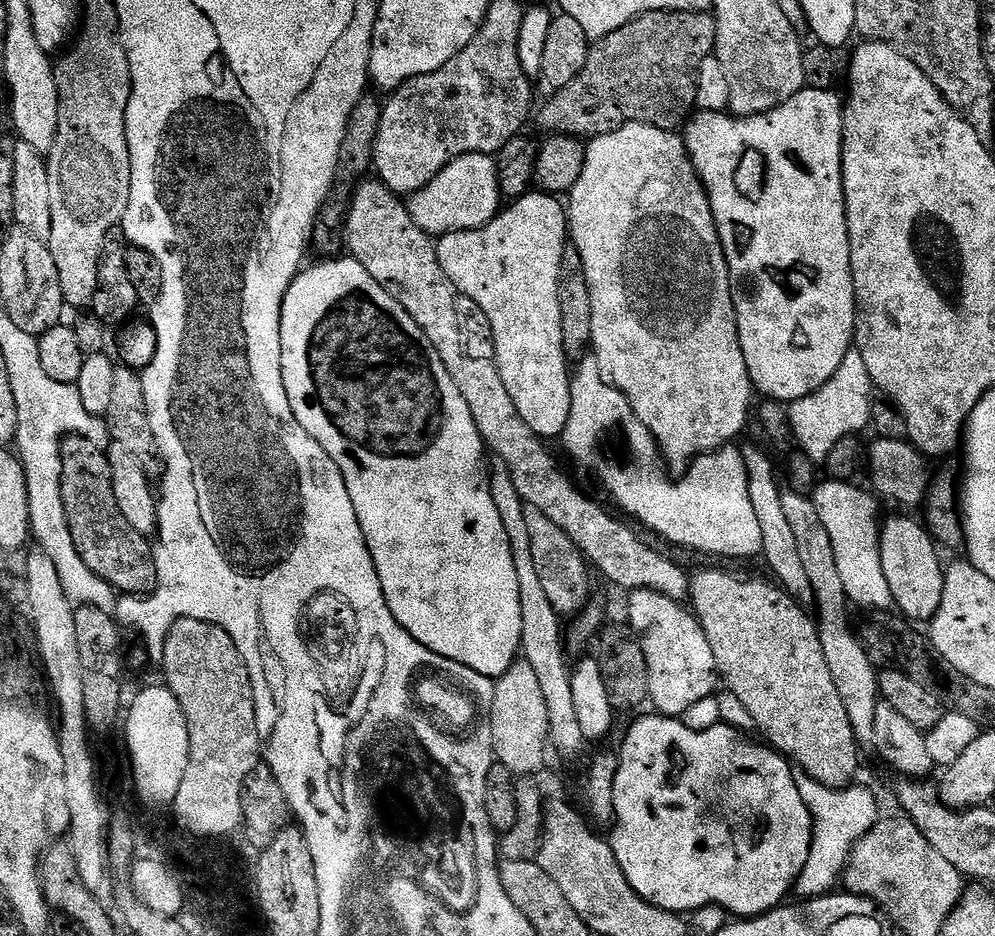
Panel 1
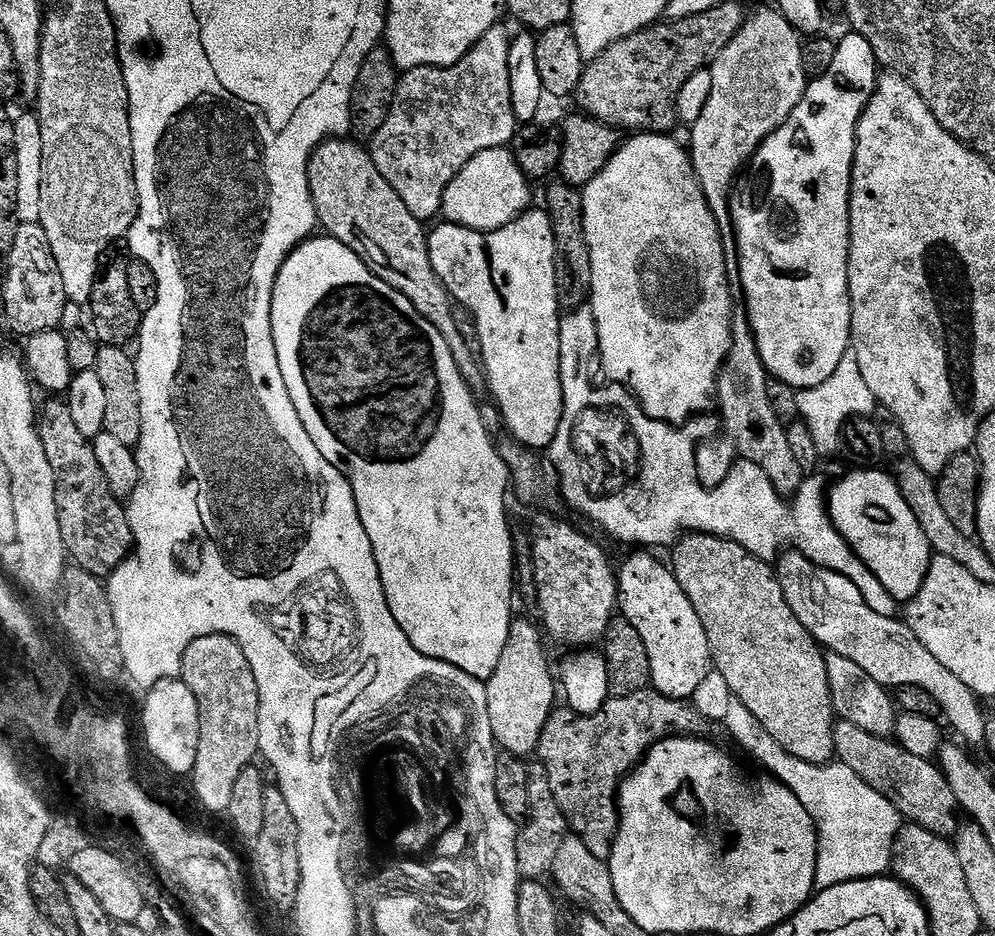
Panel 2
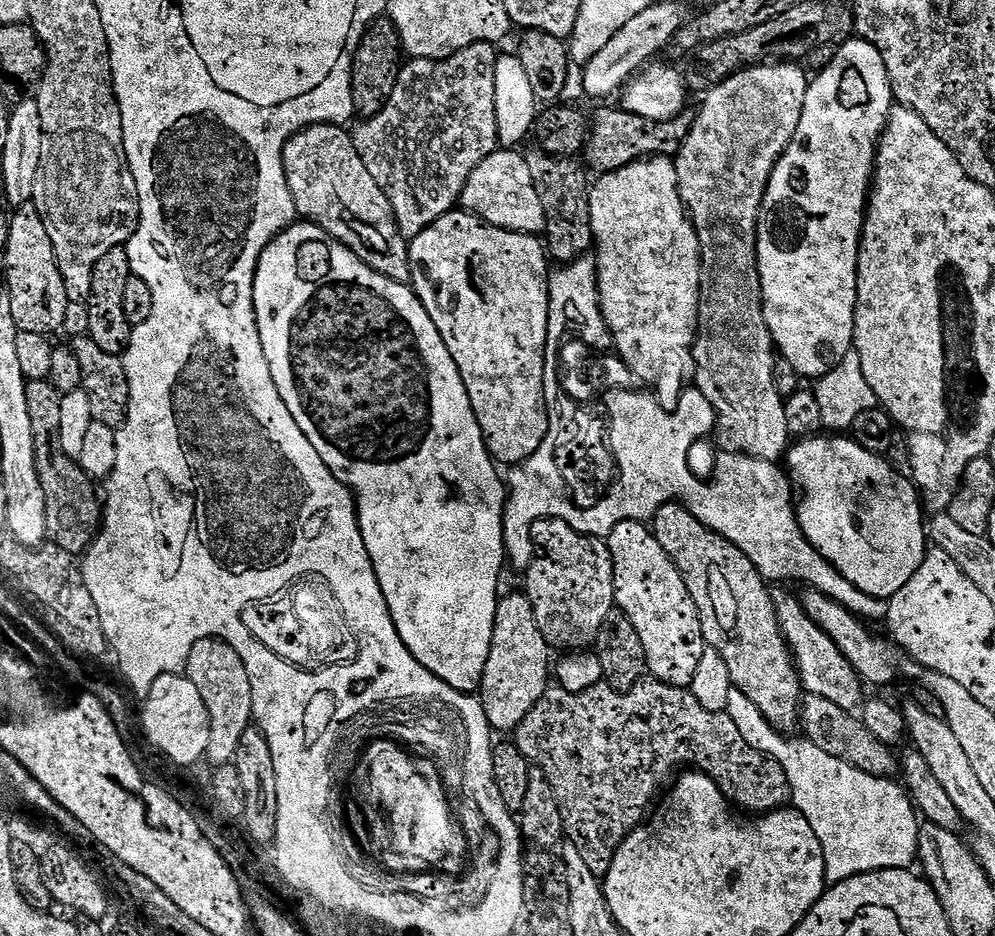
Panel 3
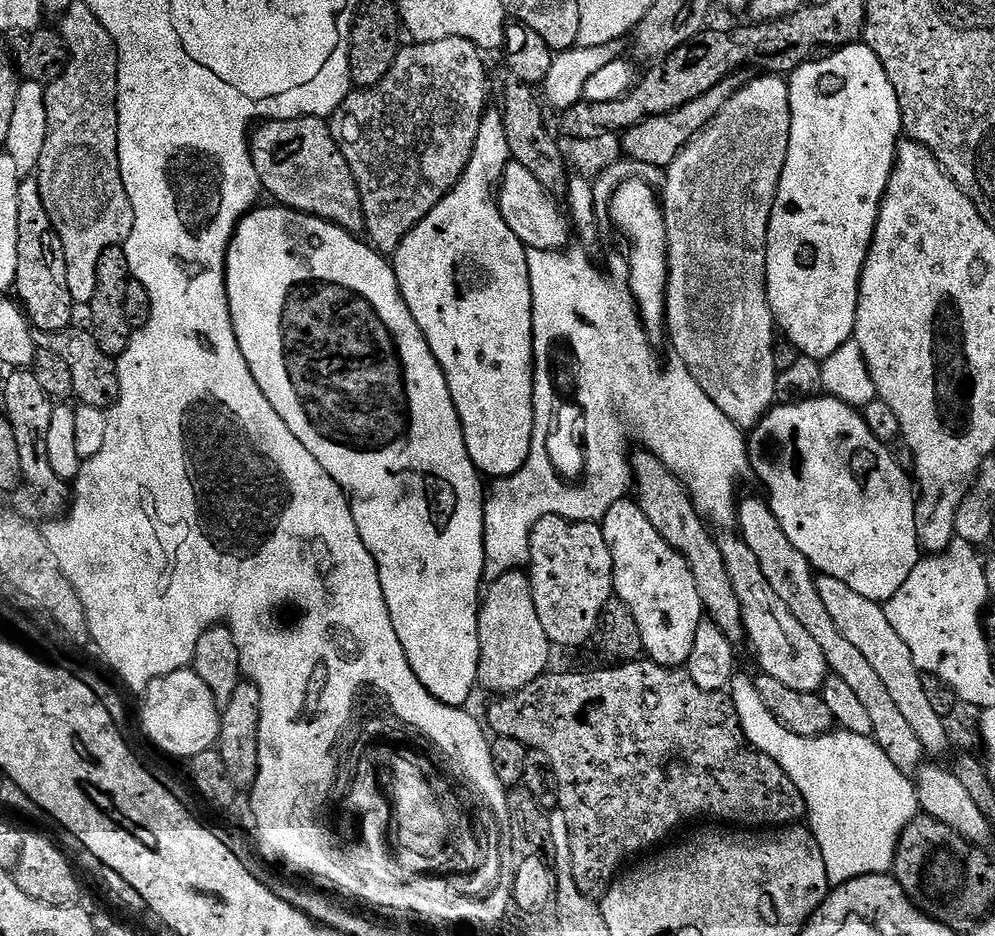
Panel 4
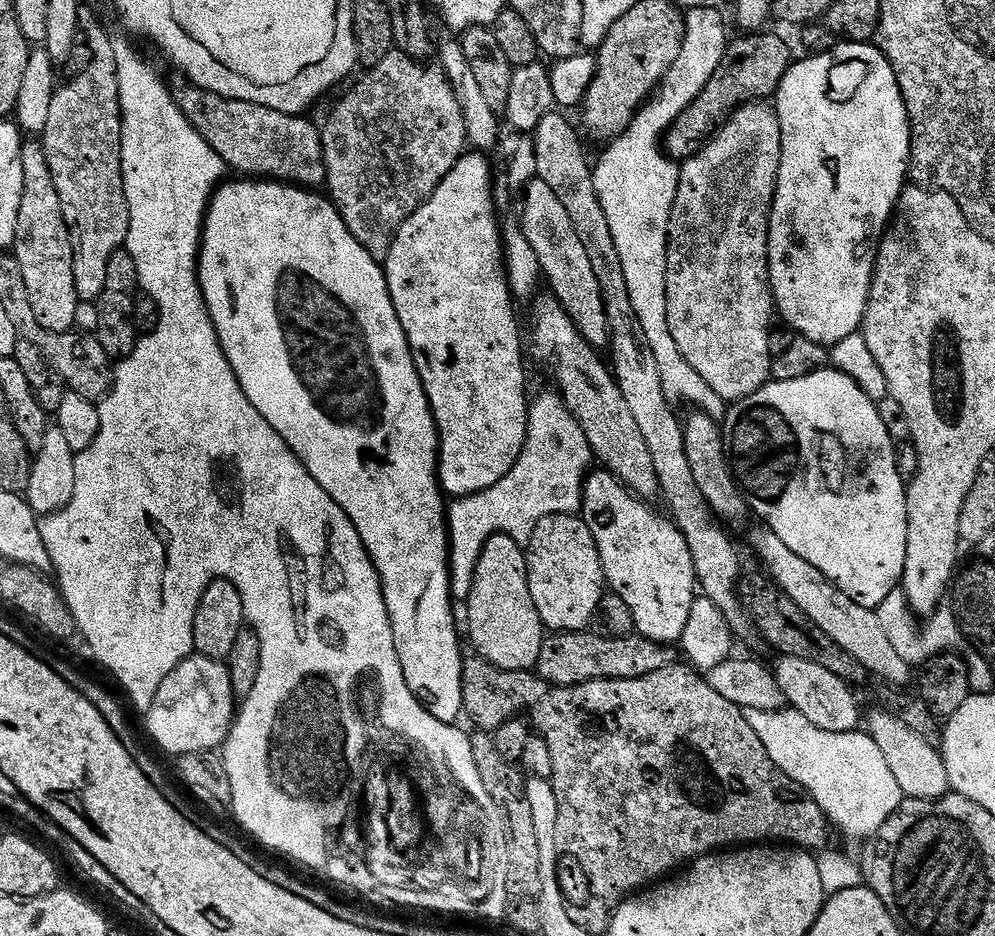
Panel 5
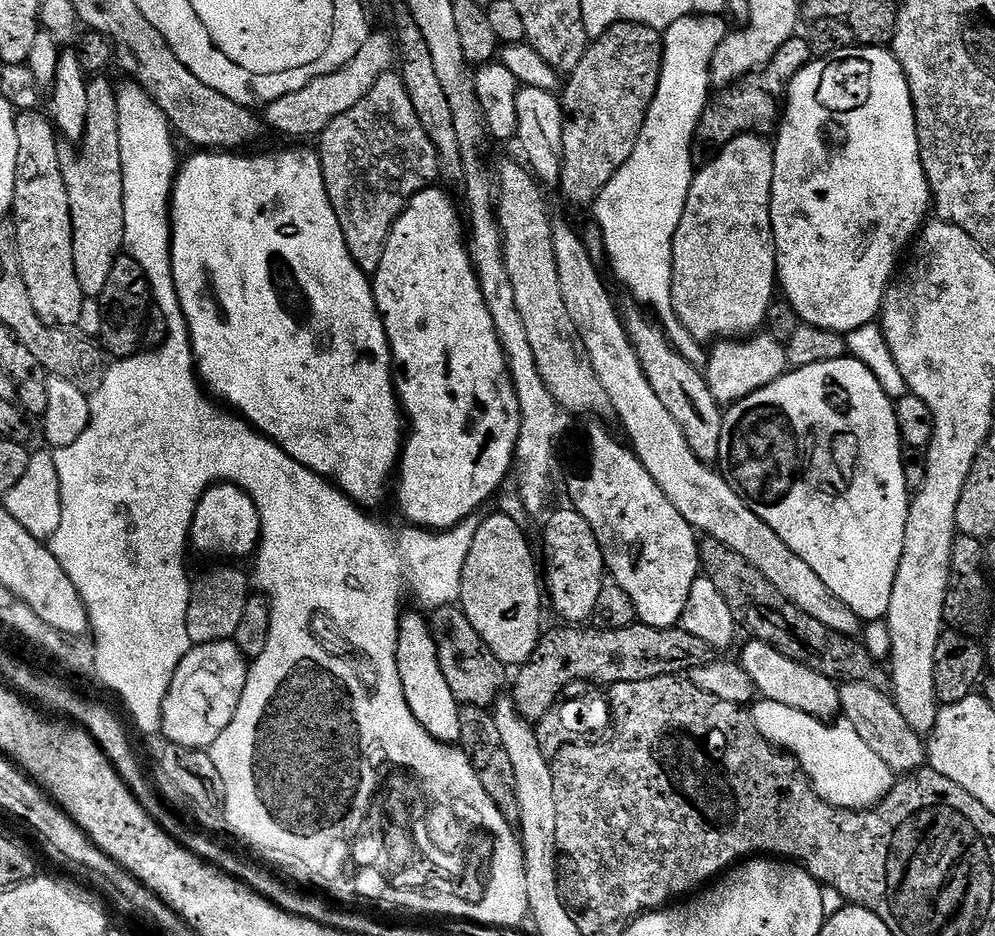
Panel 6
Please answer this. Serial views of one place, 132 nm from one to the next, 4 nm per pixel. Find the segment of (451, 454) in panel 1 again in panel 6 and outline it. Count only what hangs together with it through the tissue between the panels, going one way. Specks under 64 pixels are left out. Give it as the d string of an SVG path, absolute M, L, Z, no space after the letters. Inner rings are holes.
M288 148L285 152L260 152L257 156L244 156L248 154L237 154L232 150L200 150L188 161L186 159L179 165L176 173L175 184L172 187L170 197L170 215L172 218L172 269L174 270L174 286L178 290L178 300L182 306L182 314L188 323L188 333L192 339L192 352L196 356L196 371L202 381L203 387L217 401L223 402L229 409L235 410L243 419L247 420L256 431L263 436L273 440L276 445L290 458L294 458L302 466L306 466L311 472L317 472L325 480L336 485L349 500L353 500L365 510L373 510L384 500L384 495L388 492L388 483L393 483L394 473L400 463L402 451L402 441L406 436L406 420L402 415L400 398L396 395L396 382L394 379L394 369L392 366L392 351L390 342L386 338L384 323L380 317L380 311L376 309L376 295L372 292L372 280L369 273L364 272L354 258L350 258L350 250L346 250L346 238L342 238L342 226L338 226L338 214L334 214L334 206L330 206L330 198L326 194L326 182L322 174L319 155L308 148ZM405 611L400 618L398 630L398 650L396 651L398 674L406 694L406 702L418 718L418 722L435 740L443 744L455 745L460 738L460 710L462 705L450 694L450 685L438 666L438 650L432 637L429 621L416 612Z

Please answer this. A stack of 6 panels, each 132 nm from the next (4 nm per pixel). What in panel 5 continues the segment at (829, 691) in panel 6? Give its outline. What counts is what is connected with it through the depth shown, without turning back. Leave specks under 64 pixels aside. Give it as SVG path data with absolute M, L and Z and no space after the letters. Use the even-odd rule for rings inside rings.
M780 656L774 664L776 681L782 686L782 694L787 707L795 708L808 724L818 726L818 730L827 732L854 732L861 727L862 712L856 701L854 688L847 684L838 674L830 674L823 666L815 662L806 662L802 658Z

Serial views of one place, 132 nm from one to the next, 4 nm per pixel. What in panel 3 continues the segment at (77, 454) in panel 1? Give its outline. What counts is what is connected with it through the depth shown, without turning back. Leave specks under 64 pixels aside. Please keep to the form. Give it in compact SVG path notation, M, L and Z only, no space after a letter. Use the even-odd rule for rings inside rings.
M47 379L29 381L26 406L29 407L30 422L34 427L36 465L43 493L46 494L48 536L55 547L82 556L99 536L103 505L95 481L85 473L79 461L72 460L62 448L61 398L61 392Z

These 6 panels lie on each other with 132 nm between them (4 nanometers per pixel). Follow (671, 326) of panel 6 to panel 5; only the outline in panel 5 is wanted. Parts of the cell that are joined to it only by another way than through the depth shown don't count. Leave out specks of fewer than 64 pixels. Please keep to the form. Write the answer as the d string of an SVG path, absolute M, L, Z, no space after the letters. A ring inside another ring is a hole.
M719 7L715 8L690 8L687 9L686 15L684 17L684 42L682 44L682 54L678 54L678 62L674 62L672 69L668 71L668 75L664 77L664 83L660 85L658 91L645 103L644 107L637 112L636 116L630 122L630 126L624 131L623 135L623 144L624 148L628 153L625 154L621 160L616 160L612 164L612 160L608 156L604 156L600 161L595 161L594 164L594 186L602 194L608 194L608 191L612 192L632 192L632 228L636 233L633 234L632 240L632 256L631 252L624 257L624 269L626 270L626 286L630 286L630 298L634 302L634 314L638 314L638 318L642 322L642 330L646 330L646 342L650 342L650 350L654 350L654 354L658 358L658 370L662 374L662 390L667 394L669 401L677 402L676 400L681 400L684 404L693 404L691 407L693 409L707 412L709 416L715 416L717 418L723 417L726 412L726 401L722 398L718 398L718 394L714 394L714 390L710 390L710 386L702 379L702 374L698 374L698 370L694 370L694 366L690 366L690 362L686 362L686 358L682 358L682 350L678 350L678 345L674 343L674 337L670 335L670 326L668 325L668 319L666 318L666 262L668 261L668 214L672 211L672 203L676 197L676 187L678 186L678 178L680 177L679 167L673 161L669 160L667 155L662 151L661 145L657 142L663 141L665 132L668 131L669 126L675 122L678 118L678 114L682 114L682 110L686 110L694 102L694 98L698 98L698 94L702 94L702 90L706 86L706 82L710 82L710 78L714 74L714 70L718 70L718 66L723 62L724 55L728 49L730 43L730 35L724 29L724 16L720 13L721 9ZM660 176L665 180L664 184L664 200L660 196L656 196L656 192L652 188L656 188L660 184Z

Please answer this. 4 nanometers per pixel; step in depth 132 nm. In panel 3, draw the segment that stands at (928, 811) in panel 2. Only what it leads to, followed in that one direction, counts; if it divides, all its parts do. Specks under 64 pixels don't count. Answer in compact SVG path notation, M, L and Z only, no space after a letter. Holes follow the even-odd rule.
M809 695L803 697L800 706L800 728L806 739L818 746L818 750L826 750L826 754L834 754L834 758L842 758L858 770L889 778L897 775L897 753L889 745L878 742L878 738L874 738L874 734L866 730L859 715L842 706L834 706L834 702L828 701L827 698Z

